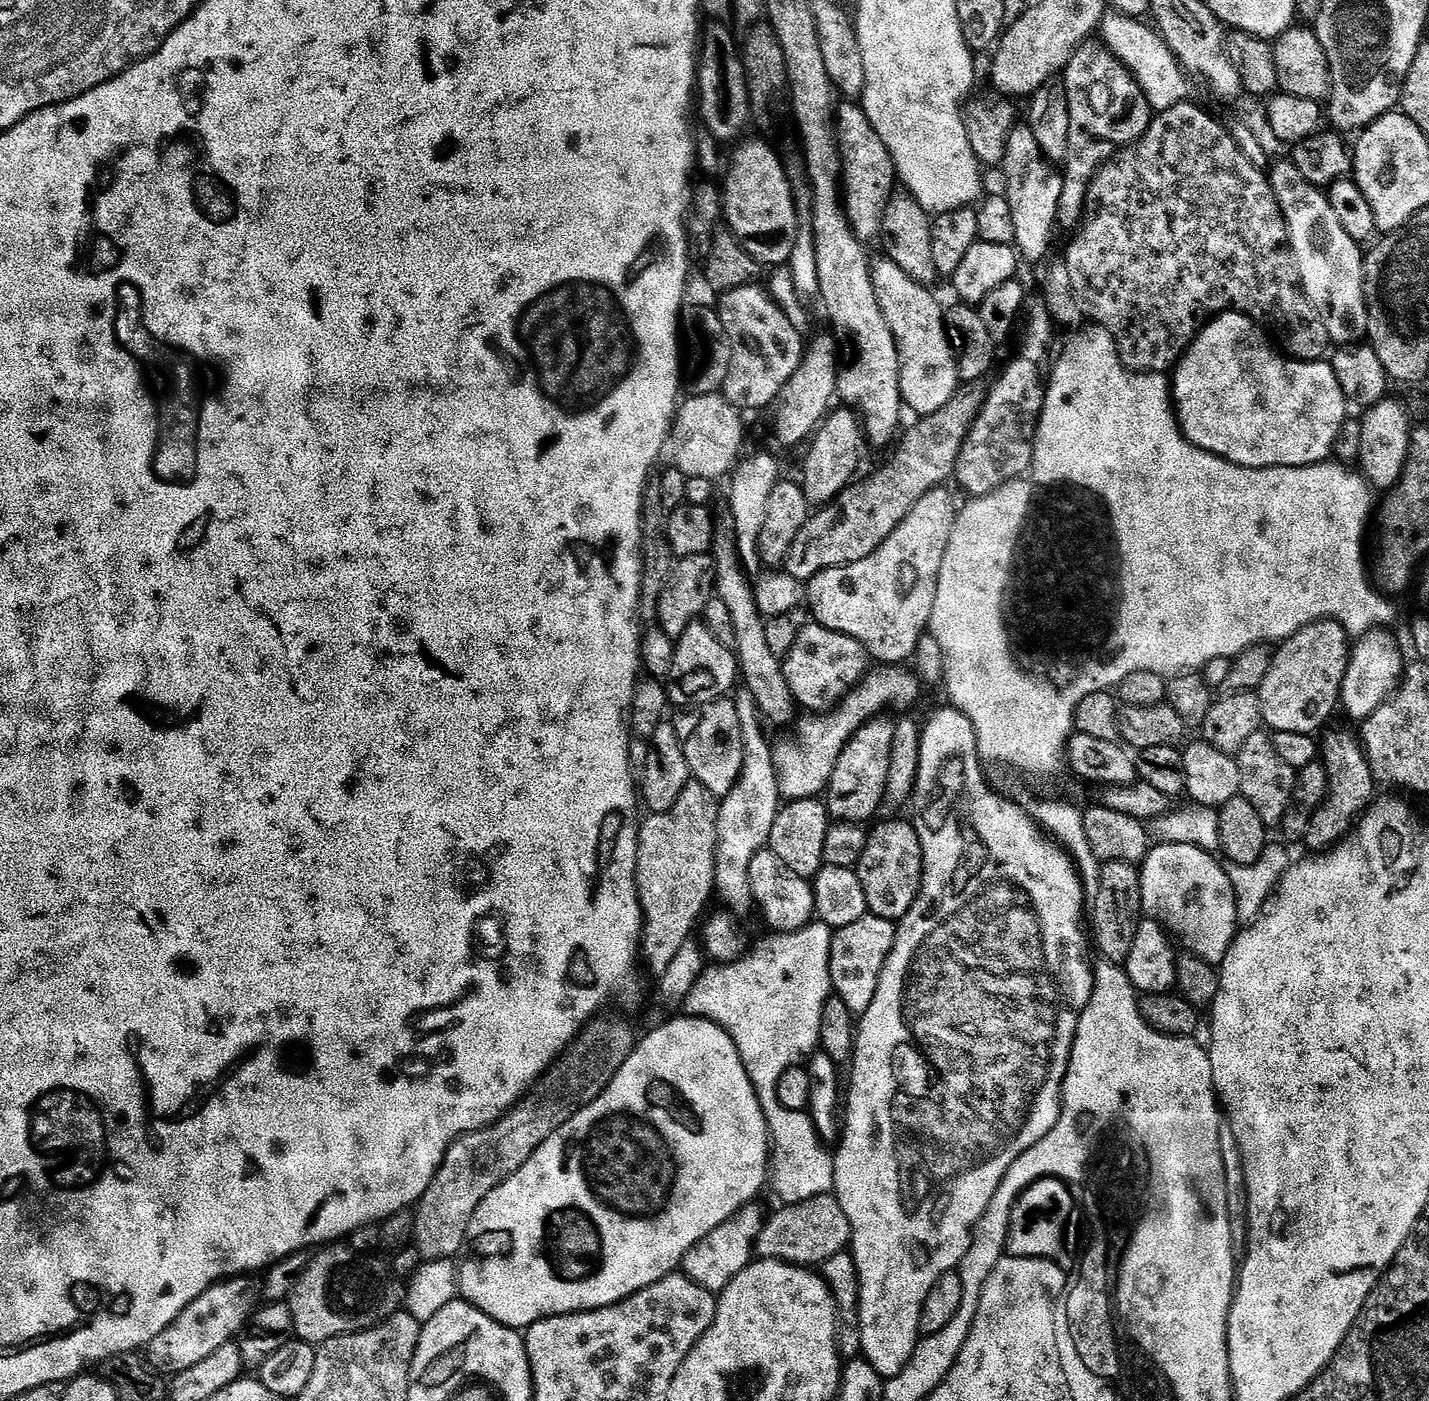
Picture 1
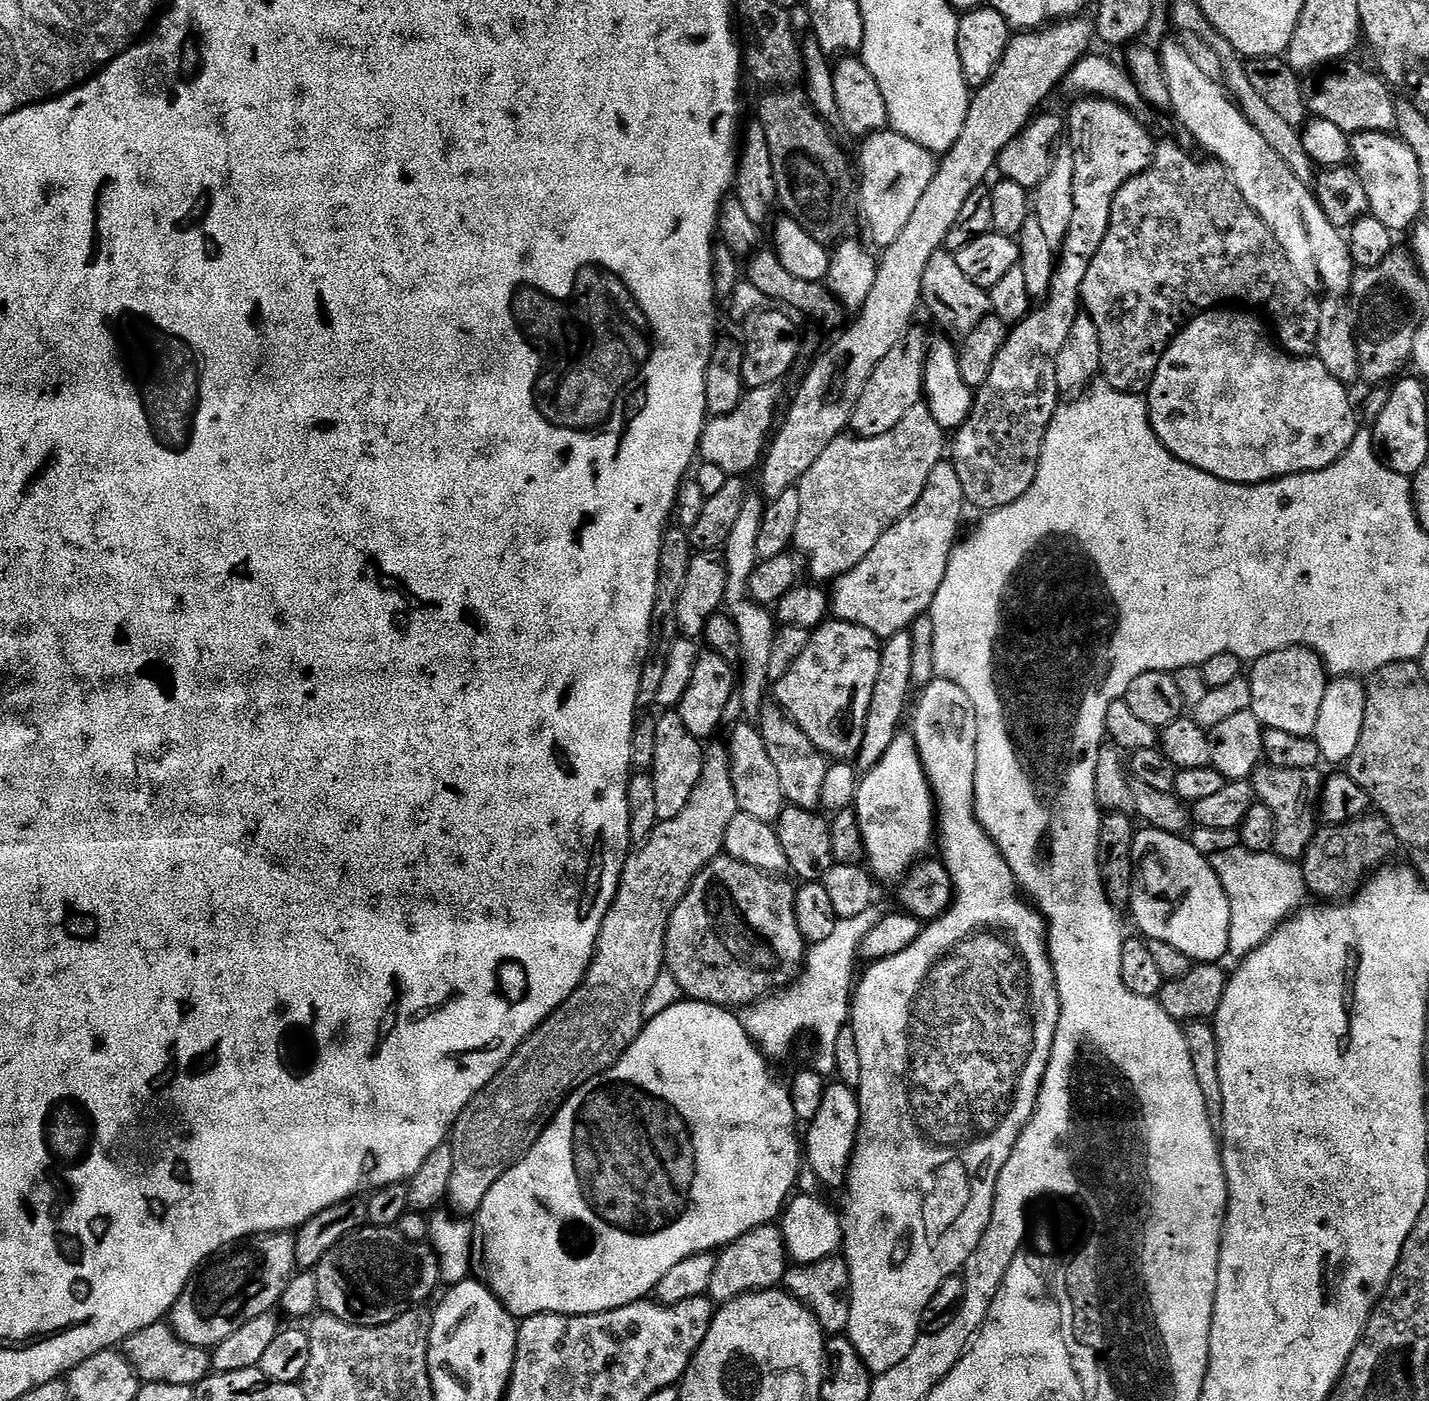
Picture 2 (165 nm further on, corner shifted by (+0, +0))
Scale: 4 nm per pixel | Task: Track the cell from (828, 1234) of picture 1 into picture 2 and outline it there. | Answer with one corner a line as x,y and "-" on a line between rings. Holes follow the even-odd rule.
775,1223
763,1224
760,1228
728,1245
715,1257
714,1274
708,1283
707,1295
723,1306
729,1300
747,1296
761,1290
772,1290
783,1281
785,1267
780,1262
782,1256
782,1232

